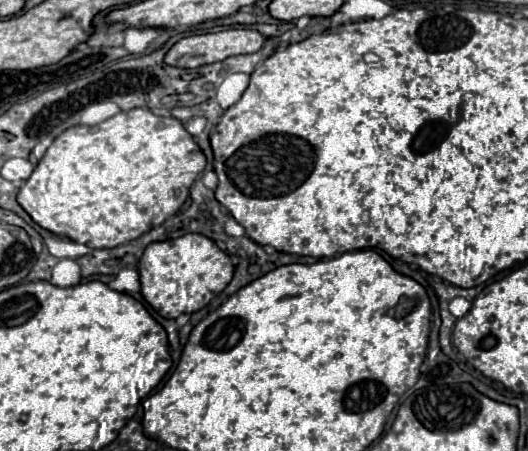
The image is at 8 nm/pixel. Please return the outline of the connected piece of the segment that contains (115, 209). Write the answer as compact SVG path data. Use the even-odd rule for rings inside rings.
M149 108L119 112L95 126L73 126L53 140L33 174L23 182L17 202L45 230L67 236L89 248L115 248L131 242L175 214L189 188L205 168L205 154L185 126L173 116L157 116Z

